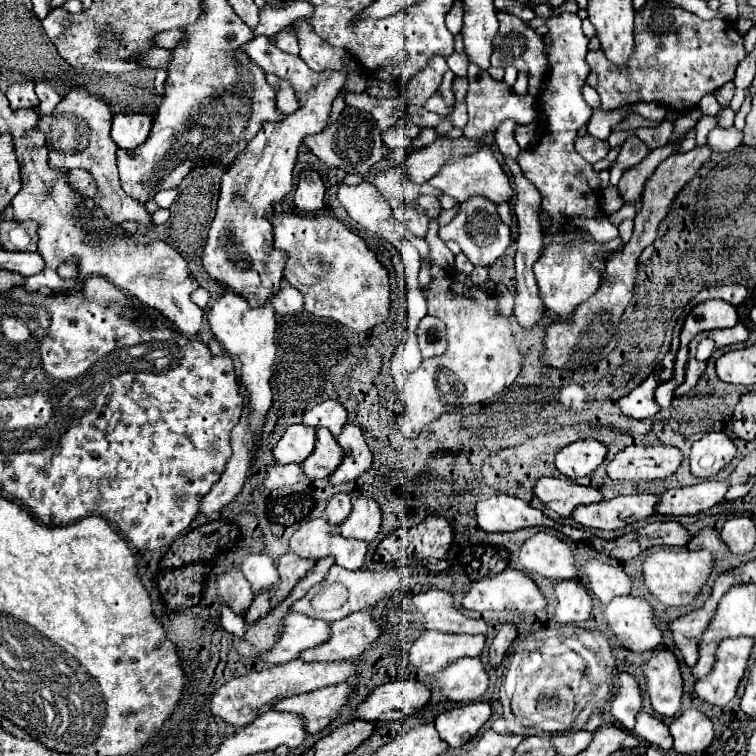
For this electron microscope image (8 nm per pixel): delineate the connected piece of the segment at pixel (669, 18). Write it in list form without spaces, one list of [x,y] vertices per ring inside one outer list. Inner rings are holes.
[[[651,3],[637,11],[635,15],[635,49],[623,65],[623,69],[617,69],[613,65],[603,49],[589,51],[587,63],[591,67],[591,73],[587,77],[587,83],[599,93],[601,107],[607,111],[613,111],[625,103],[639,103],[639,101],[653,101],[663,107],[667,107],[673,113],[687,113],[693,107],[699,105],[701,97],[707,93],[715,93],[721,85],[725,85],[729,79],[735,77],[737,63],[743,59],[745,47],[743,47],[743,33],[739,33],[733,23],[727,23],[725,19],[713,17],[713,19],[701,19],[695,13],[689,13],[681,7],[669,5],[669,3]]]

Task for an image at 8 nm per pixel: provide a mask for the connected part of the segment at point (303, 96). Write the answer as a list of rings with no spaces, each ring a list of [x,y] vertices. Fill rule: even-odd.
[[[261,35],[245,43],[241,51],[255,65],[267,69],[267,73],[287,79],[299,101],[299,109],[295,113],[285,115],[281,121],[265,121],[259,133],[237,155],[237,161],[223,173],[217,215],[209,229],[207,247],[203,249],[203,267],[207,273],[221,285],[247,297],[249,303],[257,307],[271,299],[273,291],[279,289],[285,267],[285,253],[273,245],[273,225],[267,215],[273,211],[275,203],[283,201],[283,197],[293,189],[293,167],[299,143],[303,137],[317,133],[327,125],[333,99],[343,91],[349,73],[361,73],[361,63],[347,51],[345,65],[339,71],[325,69],[317,73],[309,69],[299,55],[281,51],[275,43]]]

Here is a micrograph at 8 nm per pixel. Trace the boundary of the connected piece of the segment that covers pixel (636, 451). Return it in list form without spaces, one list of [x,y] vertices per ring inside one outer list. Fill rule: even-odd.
[[[629,445],[607,465],[611,479],[665,479],[673,475],[683,455],[669,445]]]

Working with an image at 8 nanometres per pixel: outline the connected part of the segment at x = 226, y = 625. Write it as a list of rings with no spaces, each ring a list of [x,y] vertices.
[[[219,599],[221,601],[221,625],[223,625],[223,629],[225,631],[229,631],[229,633],[233,633],[233,635],[243,635],[243,631],[245,631],[245,621],[243,621],[243,617],[241,615],[237,615],[223,599]]]

